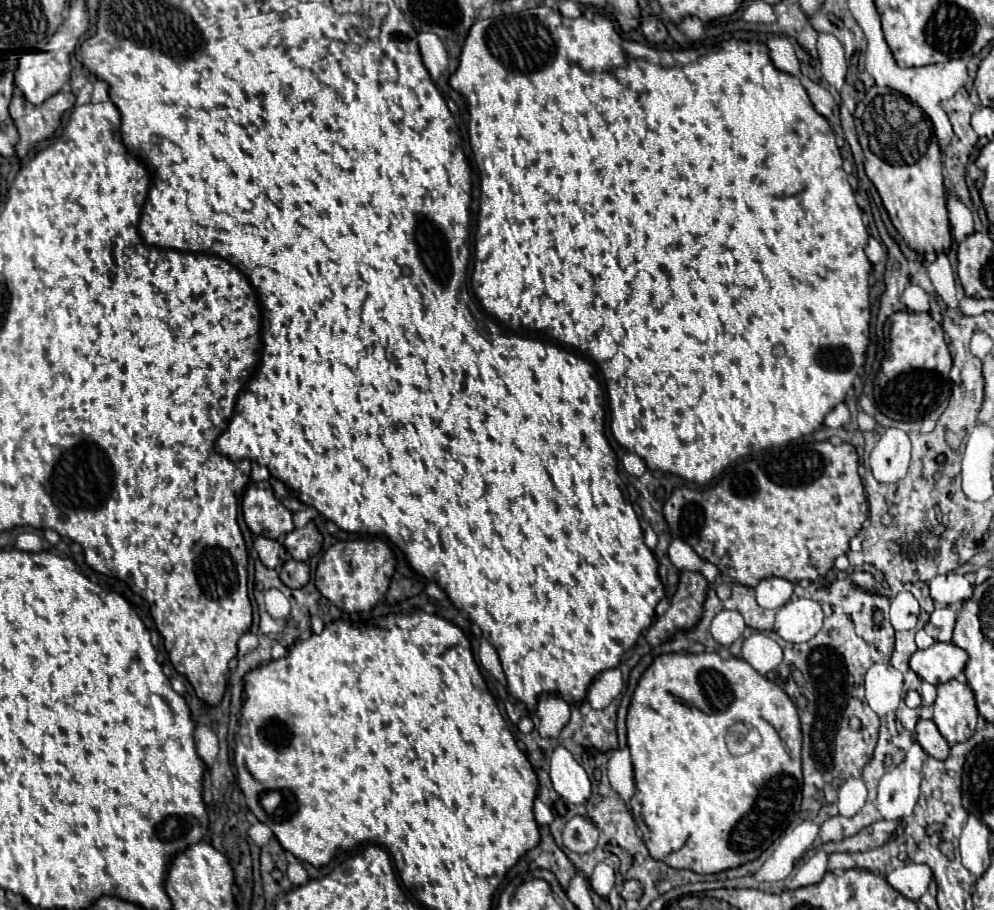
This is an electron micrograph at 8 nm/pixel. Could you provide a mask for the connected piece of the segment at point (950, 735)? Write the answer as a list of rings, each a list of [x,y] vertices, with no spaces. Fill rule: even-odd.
[[[950,680],[938,686],[938,698],[934,702],[934,722],[948,744],[966,742],[976,728],[978,708],[974,692],[968,684]]]

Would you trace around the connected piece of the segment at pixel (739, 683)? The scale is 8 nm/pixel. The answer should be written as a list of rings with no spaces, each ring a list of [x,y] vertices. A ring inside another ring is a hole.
[[[680,652],[662,654],[654,659],[653,664],[654,670],[646,670],[640,678],[626,718],[628,748],[632,752],[636,784],[636,792],[630,804],[634,820],[642,830],[646,848],[650,850],[652,858],[662,860],[668,854],[664,858],[666,864],[698,874],[714,874],[758,858],[800,812],[802,732],[794,702],[776,682],[770,682],[766,676],[758,674],[746,660],[736,656],[726,660],[718,652]],[[733,719],[752,722],[762,730],[762,734],[768,734],[764,743],[754,746],[745,755],[732,756],[724,742],[726,730],[723,724],[729,724]]]

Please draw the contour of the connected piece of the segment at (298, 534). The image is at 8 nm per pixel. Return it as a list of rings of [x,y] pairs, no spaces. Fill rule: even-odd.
[[[308,522],[304,528],[294,528],[286,534],[284,546],[292,554],[294,560],[306,562],[308,556],[316,556],[322,550],[322,532],[314,522]]]

